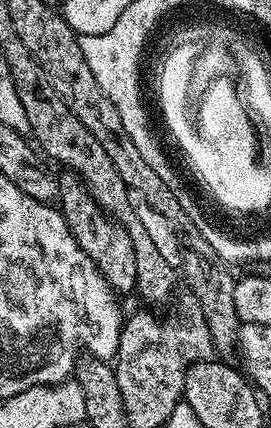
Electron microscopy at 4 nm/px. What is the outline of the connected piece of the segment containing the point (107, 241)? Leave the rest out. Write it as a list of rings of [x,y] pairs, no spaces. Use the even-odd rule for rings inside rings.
[[[62,171],[57,174],[58,196],[57,204],[60,206],[63,219],[68,223],[68,231],[74,242],[84,251],[94,264],[94,268],[115,294],[135,292],[136,283],[136,251],[132,251],[132,241],[122,230],[121,225],[107,217],[92,199],[86,189],[86,184],[75,173]]]

